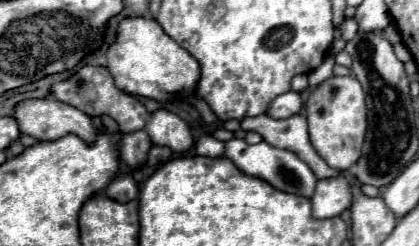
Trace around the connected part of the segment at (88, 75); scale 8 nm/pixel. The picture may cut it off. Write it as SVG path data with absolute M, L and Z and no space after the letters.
M84 66L80 72L70 76L66 82L54 84L52 86L52 98L82 110L84 114L88 114L92 118L100 118L100 116L114 118L118 122L122 134L142 130L146 126L146 122L150 120L150 114L144 108L144 104L140 104L140 100L136 100L134 96L124 94L122 90L118 90L114 86L114 80L110 76L110 72L104 66Z

